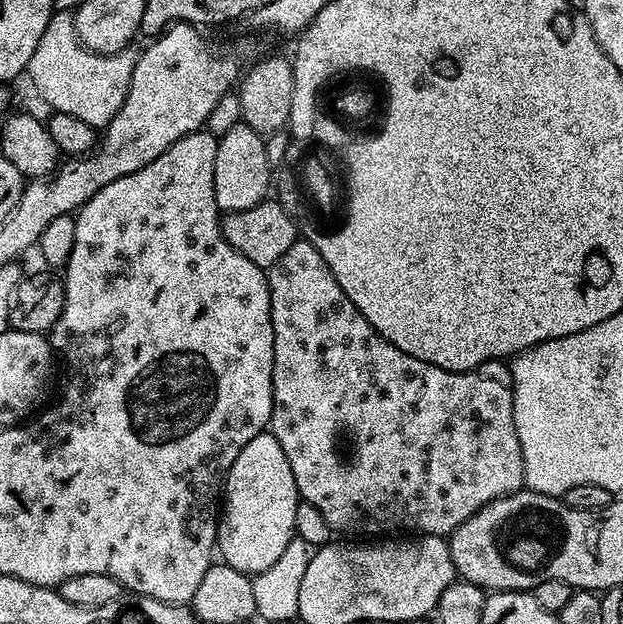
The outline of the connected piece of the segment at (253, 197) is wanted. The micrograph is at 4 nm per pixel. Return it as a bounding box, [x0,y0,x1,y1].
[214,122,272,212]

